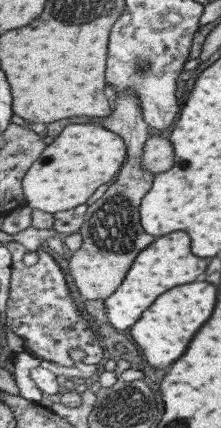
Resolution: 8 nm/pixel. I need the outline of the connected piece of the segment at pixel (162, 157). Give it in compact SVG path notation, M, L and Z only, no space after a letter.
M163 134L151 135L145 142L142 159L140 161L142 169L150 171L154 176L157 173L169 171L173 167L173 159L175 159L169 138Z

